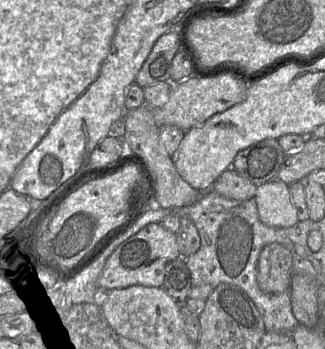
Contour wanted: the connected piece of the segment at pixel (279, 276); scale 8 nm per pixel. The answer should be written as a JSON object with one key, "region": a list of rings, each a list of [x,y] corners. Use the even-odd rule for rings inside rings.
{"region":[[[281,244],[263,248],[257,263],[257,283],[262,292],[278,295],[290,288],[293,274],[291,252]]]}

